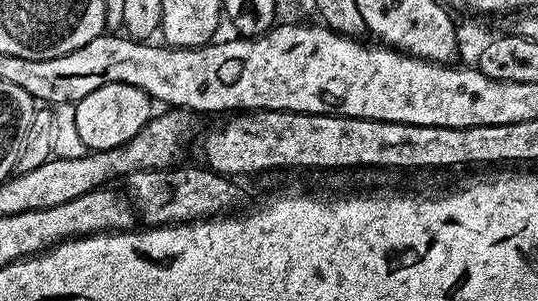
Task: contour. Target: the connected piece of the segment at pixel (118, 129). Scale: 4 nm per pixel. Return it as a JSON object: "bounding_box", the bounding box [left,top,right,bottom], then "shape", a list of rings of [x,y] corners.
{"bounding_box":[75,84,154,151],"shape":[[[111,84],[103,88],[95,88],[91,96],[83,96],[75,104],[75,125],[79,137],[83,139],[86,151],[110,150],[125,146],[154,117],[154,99],[147,92],[135,88],[131,84]]]}

